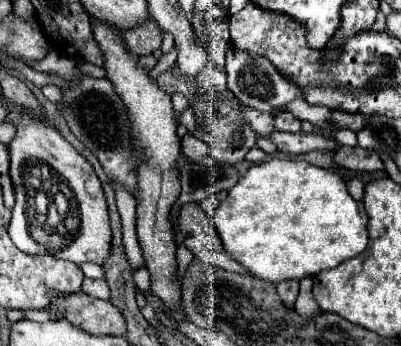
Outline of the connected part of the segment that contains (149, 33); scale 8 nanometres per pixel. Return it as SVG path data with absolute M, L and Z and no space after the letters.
M147 22L143 26L131 28L121 36L127 48L139 56L149 56L153 50L161 48L161 30L155 22Z

